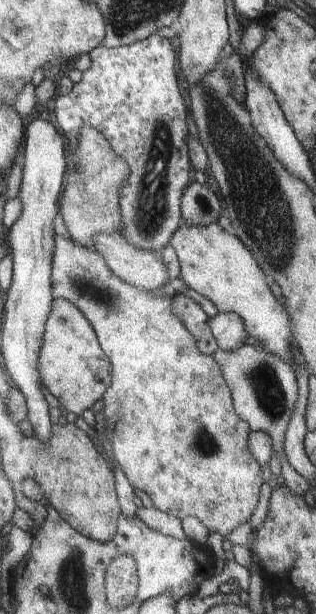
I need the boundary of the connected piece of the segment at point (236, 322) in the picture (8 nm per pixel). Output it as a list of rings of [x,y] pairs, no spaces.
[[[220,311],[212,318],[212,328],[224,350],[240,350],[250,336],[244,317],[235,312]]]

